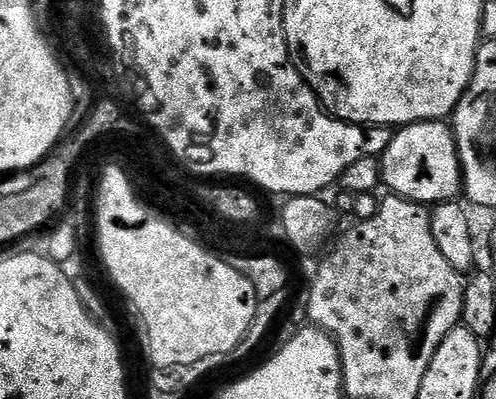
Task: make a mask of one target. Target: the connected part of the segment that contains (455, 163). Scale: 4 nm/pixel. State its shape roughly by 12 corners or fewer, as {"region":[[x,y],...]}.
{"region":[[400,127],[383,151],[388,193],[434,206],[463,186],[454,131]]}

